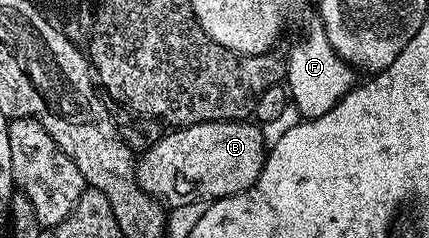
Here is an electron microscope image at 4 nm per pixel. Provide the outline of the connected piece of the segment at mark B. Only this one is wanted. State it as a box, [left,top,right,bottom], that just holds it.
[135,122,267,208]

